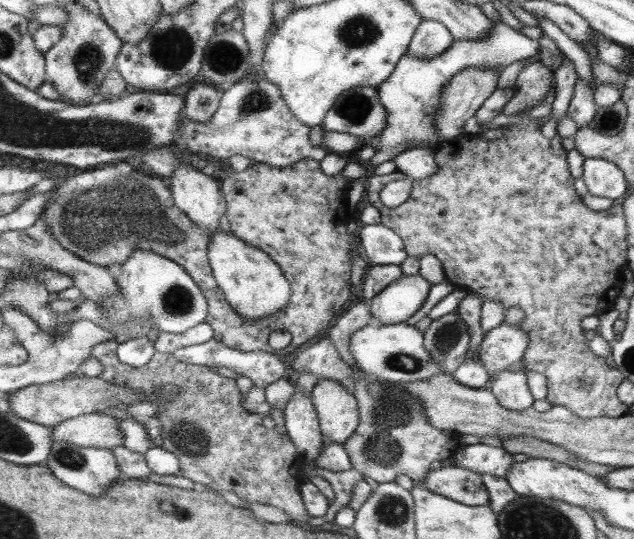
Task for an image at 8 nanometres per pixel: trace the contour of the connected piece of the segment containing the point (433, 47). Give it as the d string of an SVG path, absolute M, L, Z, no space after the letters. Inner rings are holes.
M422 19L407 52L419 58L432 58L450 48L454 41L453 35L441 22Z

